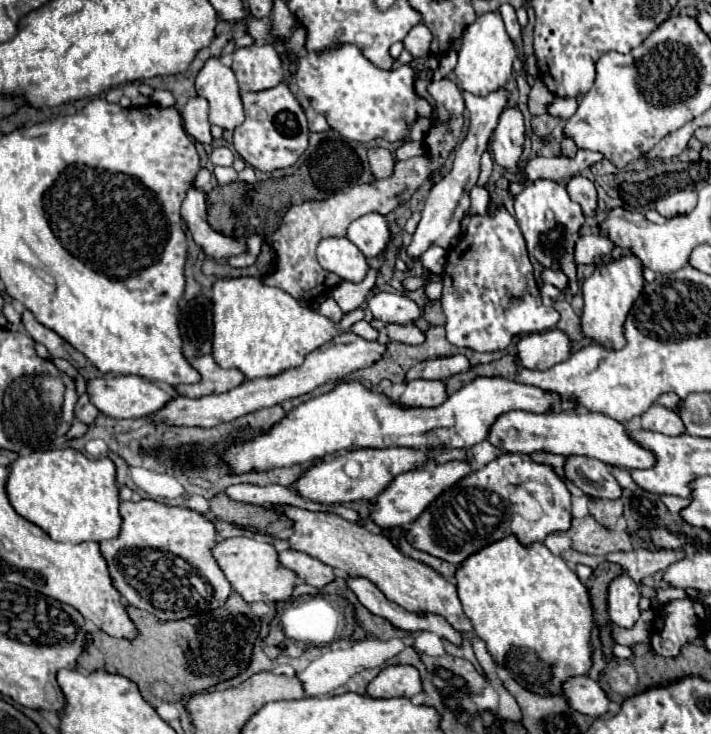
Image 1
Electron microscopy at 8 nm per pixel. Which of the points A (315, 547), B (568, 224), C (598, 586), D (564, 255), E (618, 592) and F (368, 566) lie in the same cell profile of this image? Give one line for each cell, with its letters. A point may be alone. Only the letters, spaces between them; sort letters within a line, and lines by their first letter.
A F
B D
C
E

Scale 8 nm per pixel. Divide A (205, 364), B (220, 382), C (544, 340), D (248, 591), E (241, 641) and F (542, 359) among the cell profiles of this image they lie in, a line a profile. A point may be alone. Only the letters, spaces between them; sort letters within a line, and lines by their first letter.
A B
C F
D
E

